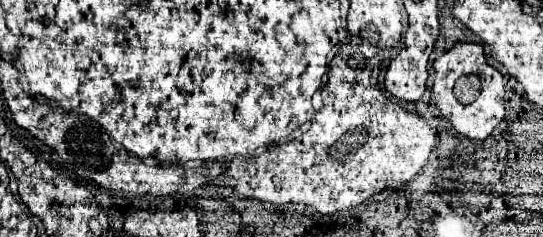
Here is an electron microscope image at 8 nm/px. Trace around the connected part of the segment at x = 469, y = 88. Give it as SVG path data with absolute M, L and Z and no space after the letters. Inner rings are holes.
M455 44L449 52L441 54L433 62L435 82L433 82L433 102L441 114L453 124L453 128L471 138L487 138L489 132L501 122L505 114L503 96L505 96L505 78L487 64L481 44Z

